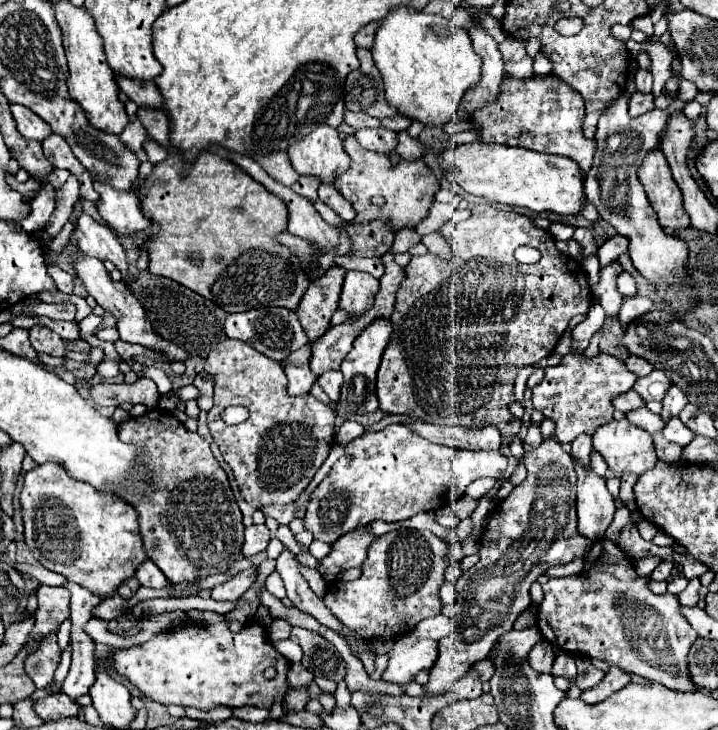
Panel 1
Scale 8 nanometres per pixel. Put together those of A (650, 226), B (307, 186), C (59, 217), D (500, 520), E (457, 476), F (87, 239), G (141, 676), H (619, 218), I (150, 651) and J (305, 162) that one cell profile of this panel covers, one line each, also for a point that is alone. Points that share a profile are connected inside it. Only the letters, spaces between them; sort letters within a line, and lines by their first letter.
A H
B
C
D
E
F
G I
J

